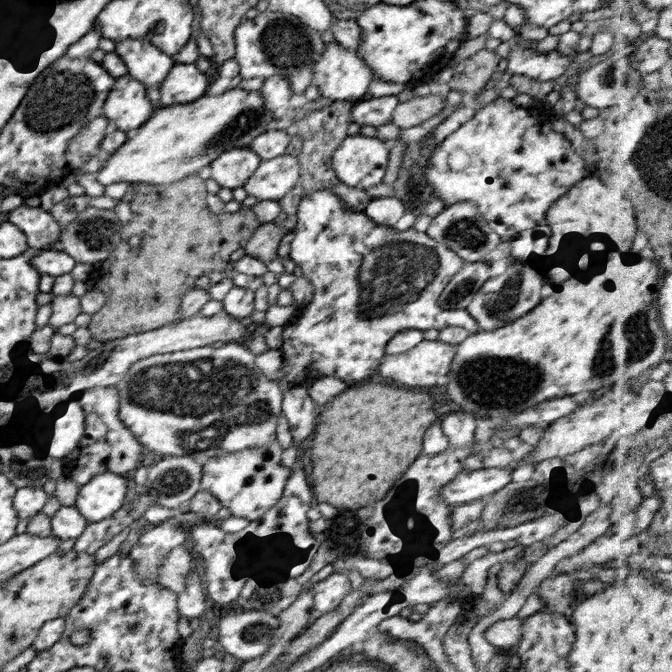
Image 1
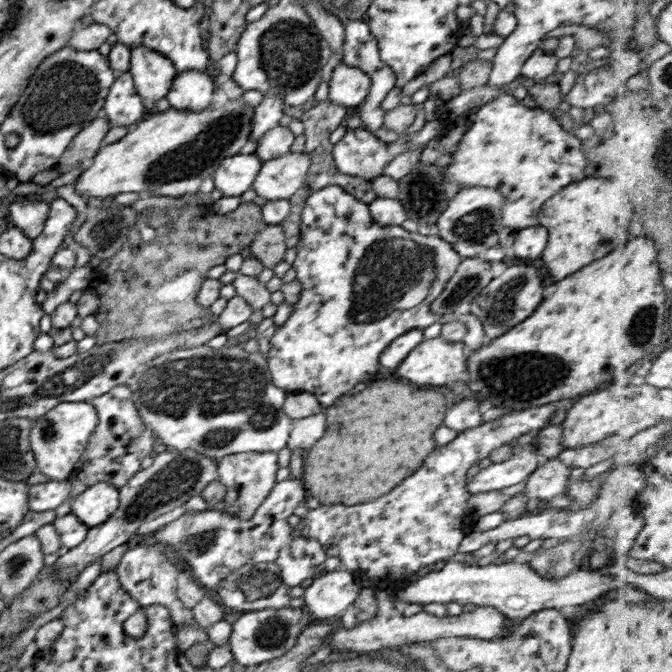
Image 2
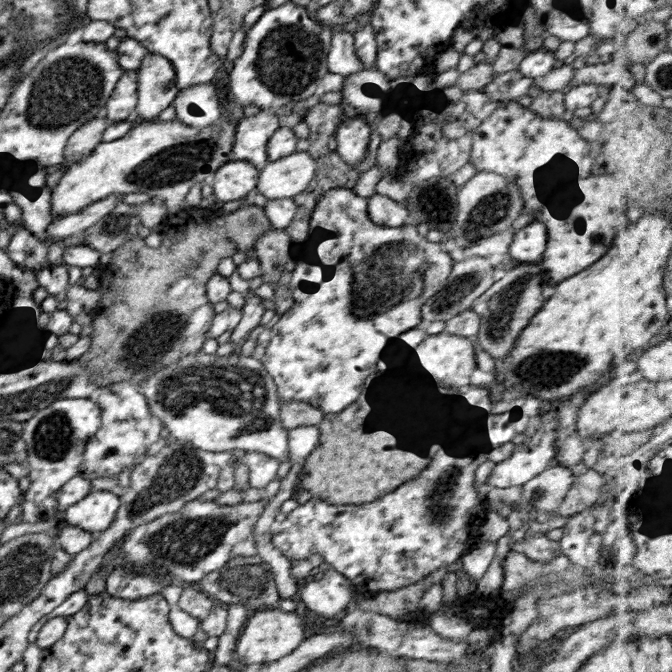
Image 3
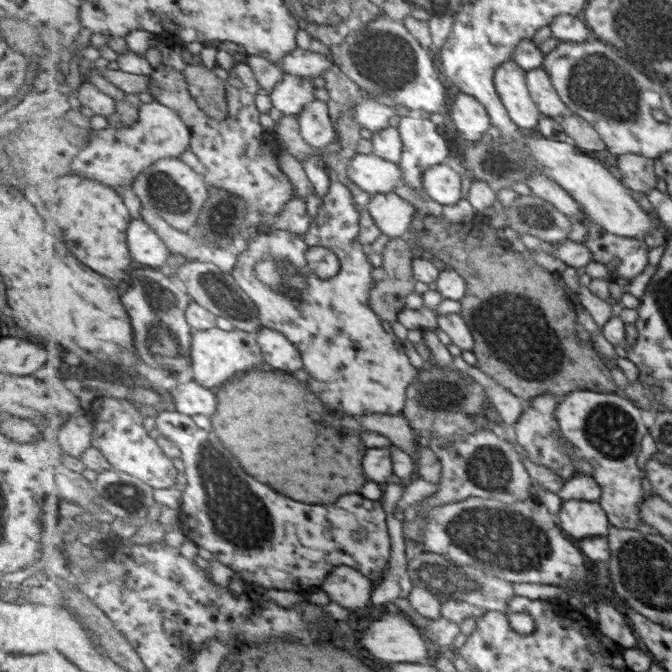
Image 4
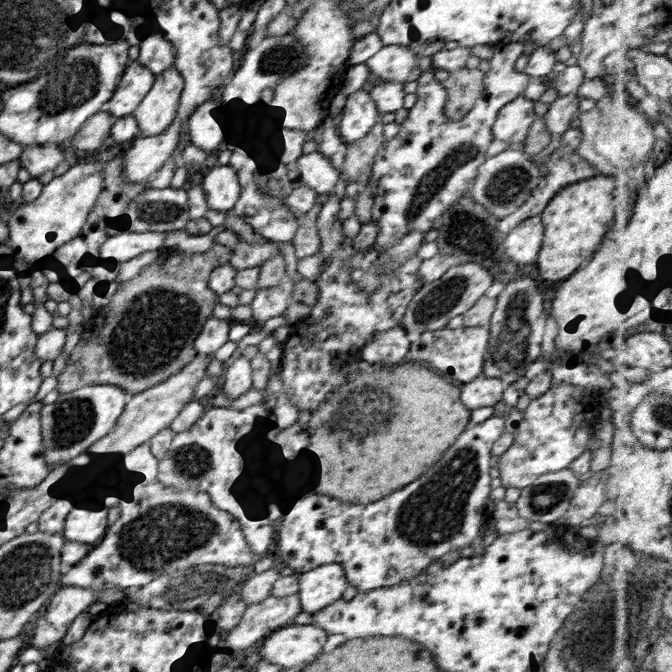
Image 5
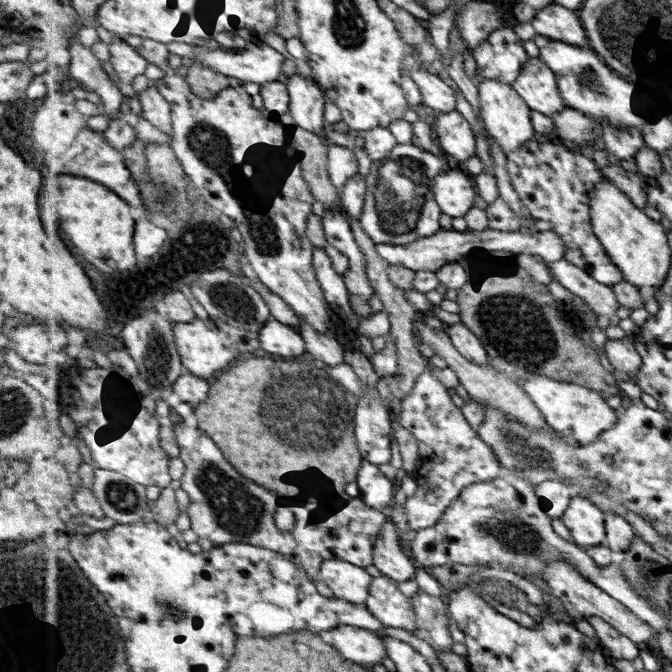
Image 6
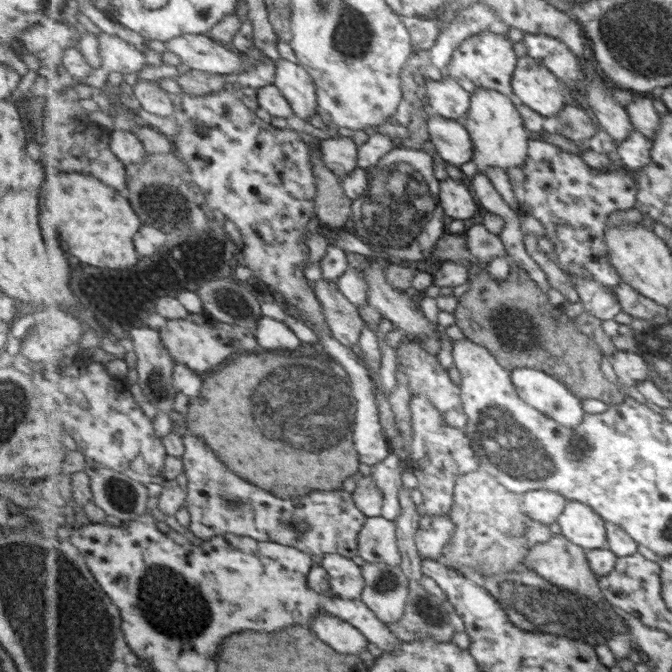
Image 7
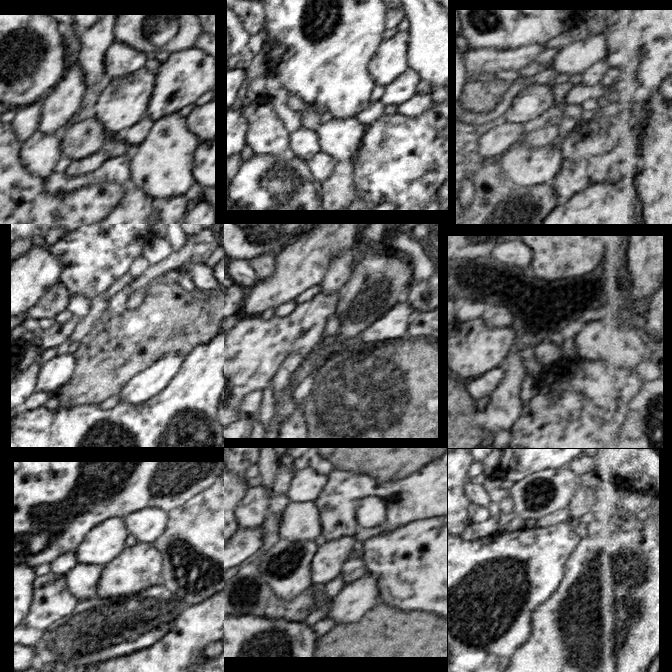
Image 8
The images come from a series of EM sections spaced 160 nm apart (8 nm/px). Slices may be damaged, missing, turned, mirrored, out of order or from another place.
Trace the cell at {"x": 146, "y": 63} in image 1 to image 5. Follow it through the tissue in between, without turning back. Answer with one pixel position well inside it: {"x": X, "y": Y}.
{"x": 157, "y": 109}

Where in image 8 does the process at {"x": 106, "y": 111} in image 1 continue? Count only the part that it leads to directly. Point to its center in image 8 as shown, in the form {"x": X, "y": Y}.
{"x": 122, "y": 102}

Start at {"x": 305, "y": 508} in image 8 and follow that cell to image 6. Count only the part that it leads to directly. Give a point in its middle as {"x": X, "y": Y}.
{"x": 389, "y": 558}

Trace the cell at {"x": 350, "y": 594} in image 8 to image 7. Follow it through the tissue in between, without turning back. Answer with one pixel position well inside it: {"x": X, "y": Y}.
{"x": 344, "y": 637}

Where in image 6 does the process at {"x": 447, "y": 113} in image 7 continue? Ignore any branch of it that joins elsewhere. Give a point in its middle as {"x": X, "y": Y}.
{"x": 438, "y": 95}

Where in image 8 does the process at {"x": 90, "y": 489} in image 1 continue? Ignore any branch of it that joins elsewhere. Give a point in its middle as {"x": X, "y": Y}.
{"x": 108, "y": 537}

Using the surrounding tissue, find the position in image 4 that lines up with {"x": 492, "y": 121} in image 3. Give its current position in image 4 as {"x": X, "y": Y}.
{"x": 179, "y": 121}

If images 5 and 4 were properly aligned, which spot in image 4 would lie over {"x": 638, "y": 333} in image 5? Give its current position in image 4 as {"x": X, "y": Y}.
{"x": 33, "y": 333}

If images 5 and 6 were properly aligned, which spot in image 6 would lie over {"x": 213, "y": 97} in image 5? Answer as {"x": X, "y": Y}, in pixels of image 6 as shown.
{"x": 458, "y": 97}

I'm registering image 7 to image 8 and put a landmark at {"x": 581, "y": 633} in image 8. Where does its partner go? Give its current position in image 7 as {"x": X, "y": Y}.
{"x": 77, "y": 633}

